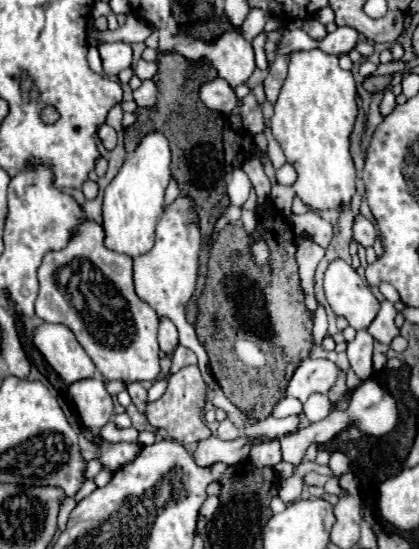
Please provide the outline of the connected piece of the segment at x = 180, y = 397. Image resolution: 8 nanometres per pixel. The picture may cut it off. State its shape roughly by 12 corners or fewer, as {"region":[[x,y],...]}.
{"region":[[198,365],[170,377],[146,407],[152,427],[182,445],[212,435]]}

